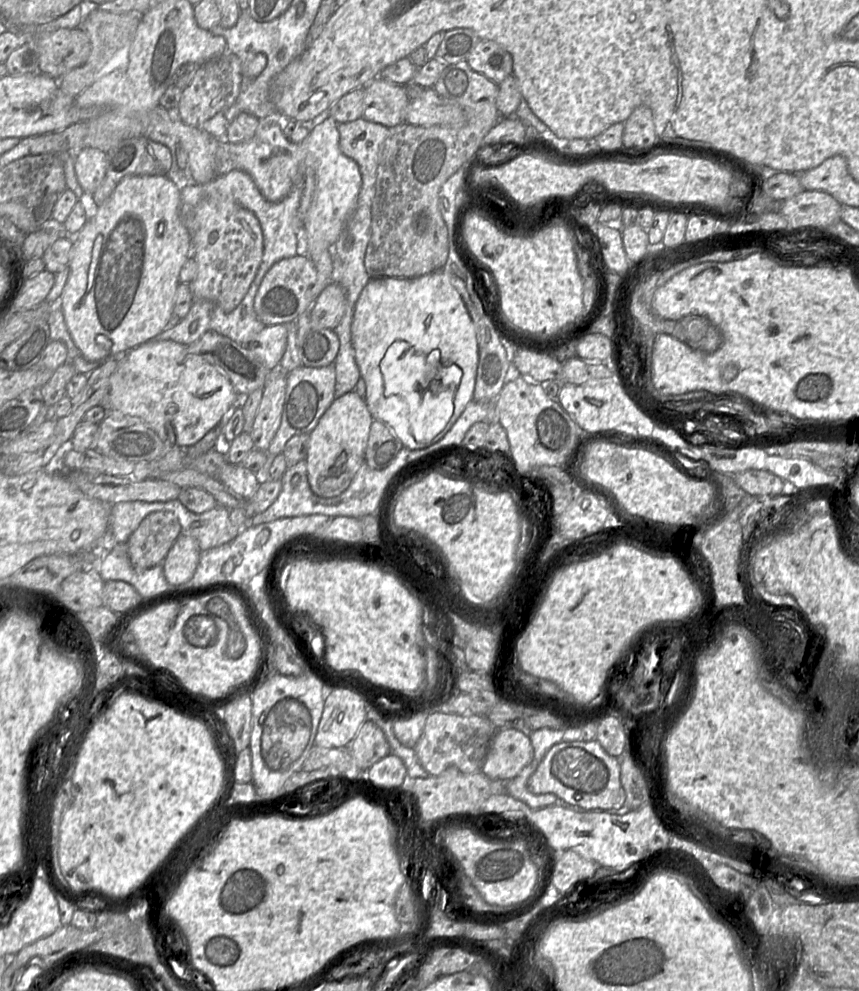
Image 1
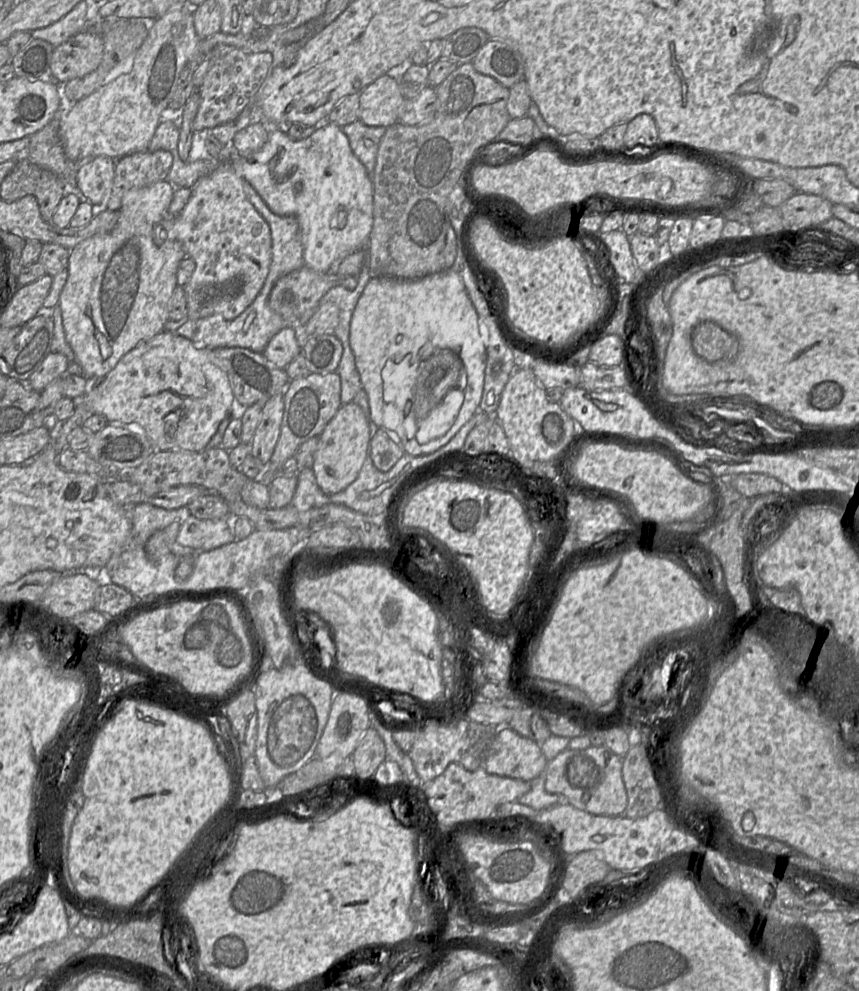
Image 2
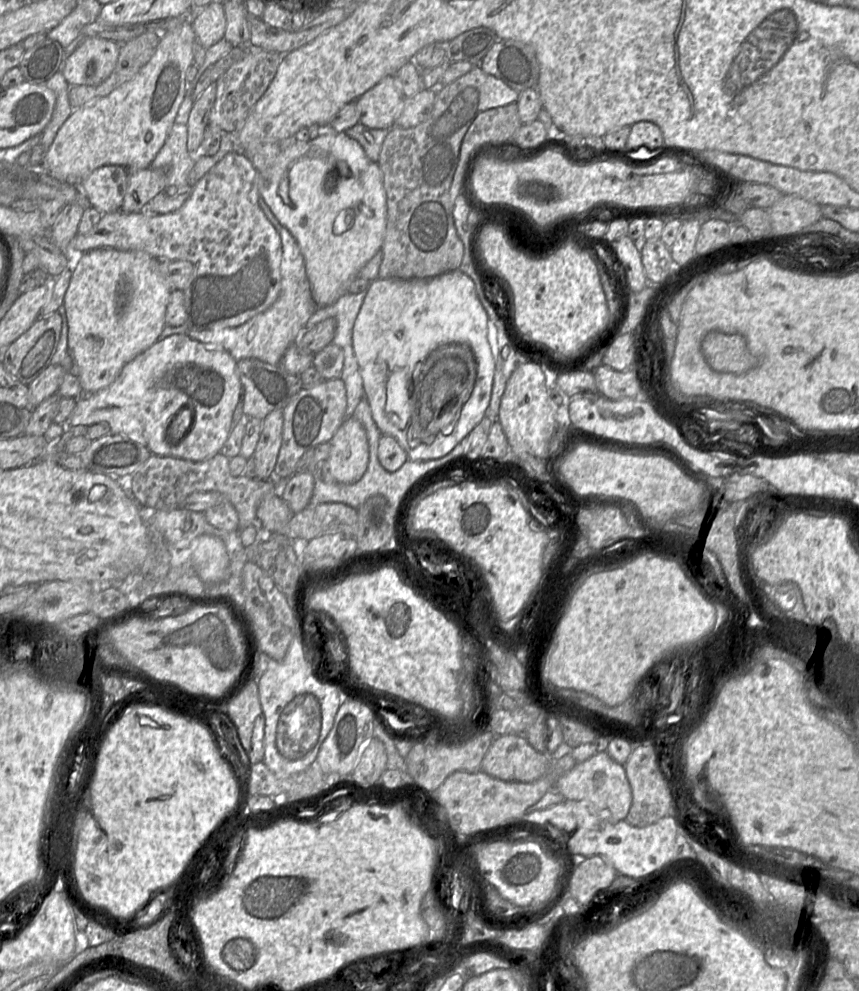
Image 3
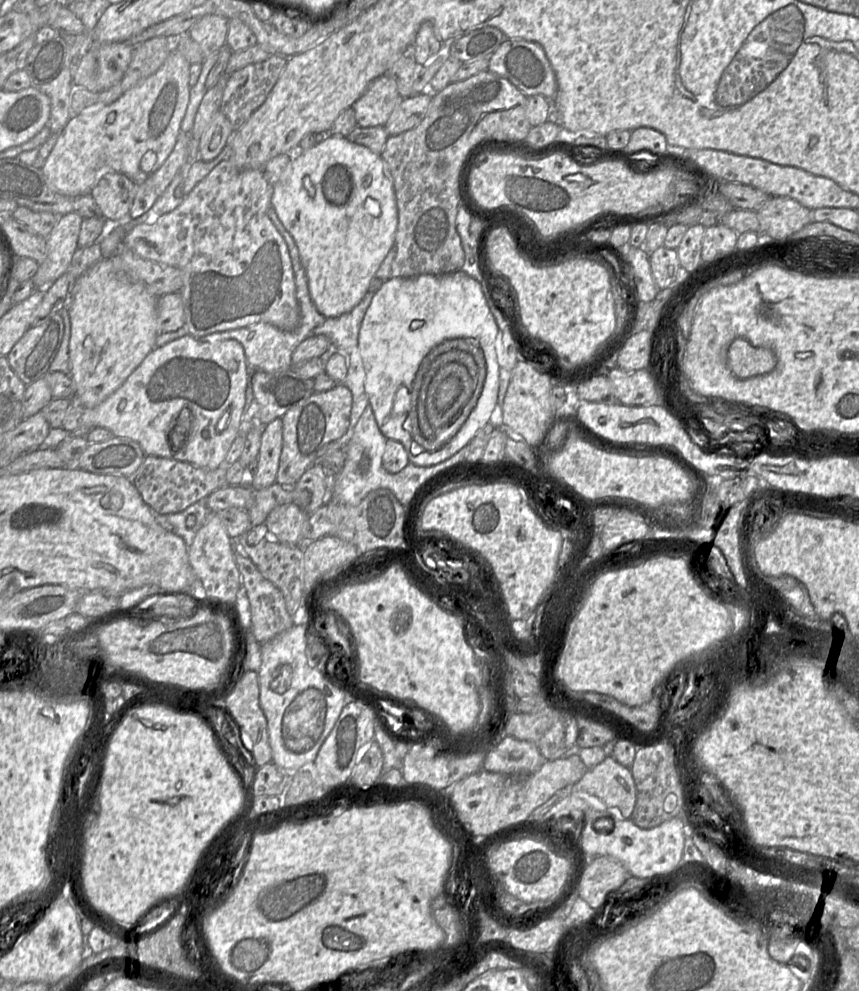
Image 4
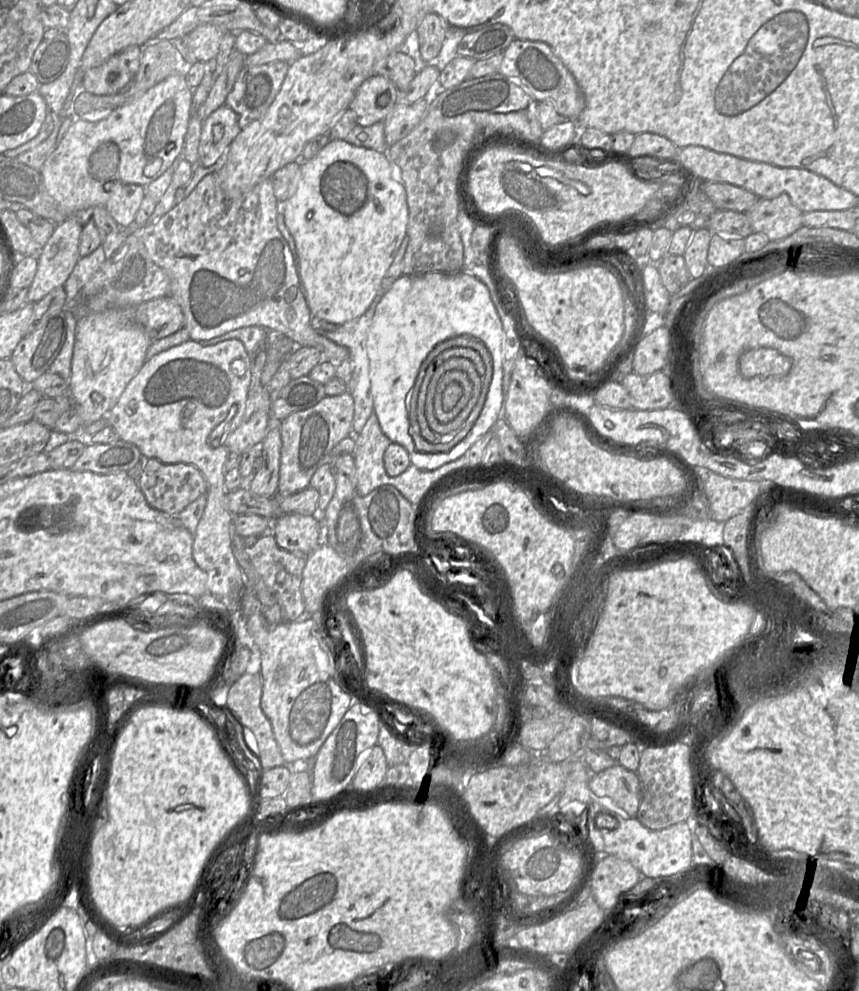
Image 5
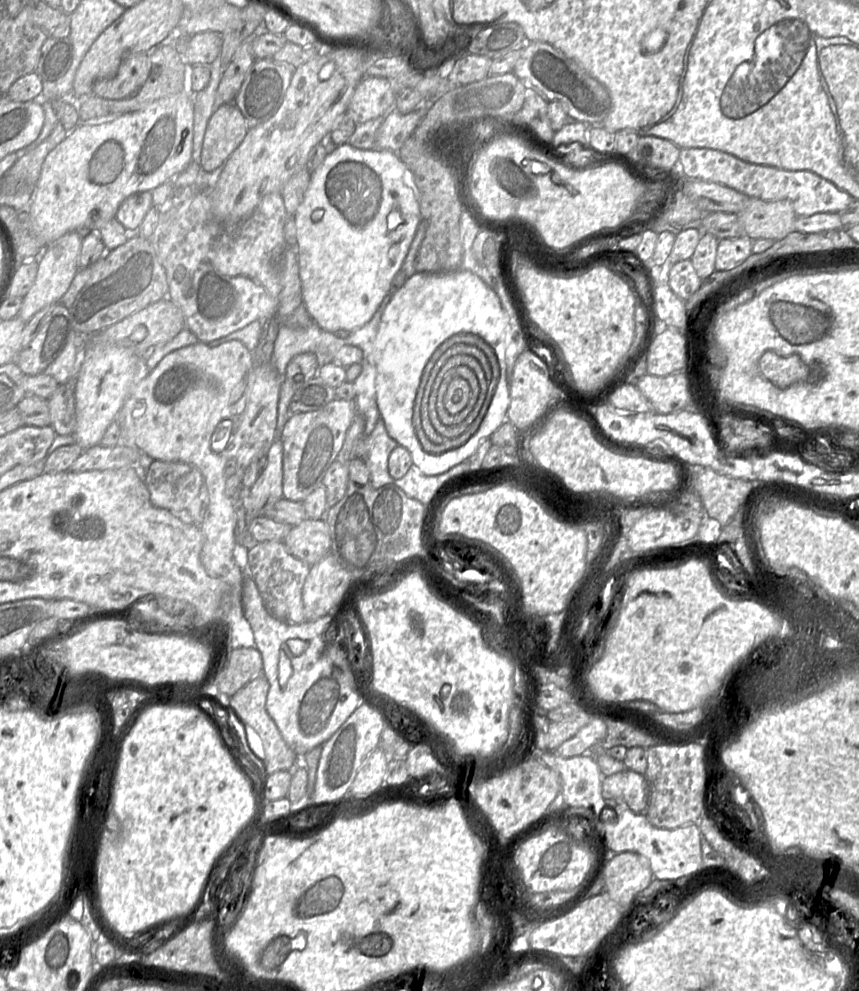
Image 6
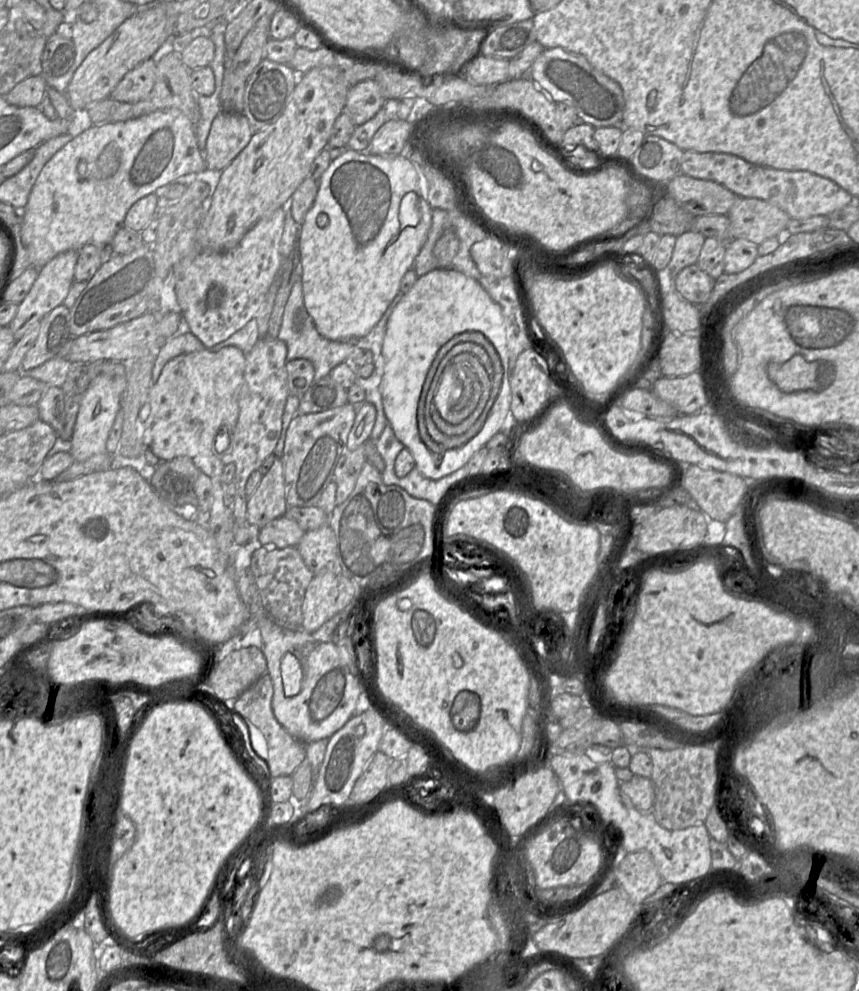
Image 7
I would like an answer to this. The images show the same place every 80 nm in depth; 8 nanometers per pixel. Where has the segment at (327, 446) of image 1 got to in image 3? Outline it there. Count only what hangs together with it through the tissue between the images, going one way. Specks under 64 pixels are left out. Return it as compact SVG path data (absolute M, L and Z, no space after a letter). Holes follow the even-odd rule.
M346 417L330 443L330 453L322 467L325 482L354 483L365 473L369 460L368 439L362 424Z

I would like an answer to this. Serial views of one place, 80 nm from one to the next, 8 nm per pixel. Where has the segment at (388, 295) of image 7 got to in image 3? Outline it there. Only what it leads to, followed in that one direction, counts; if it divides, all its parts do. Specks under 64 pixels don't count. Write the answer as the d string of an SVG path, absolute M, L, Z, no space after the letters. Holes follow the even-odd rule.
M345 132L323 134L307 142L297 141L293 136L279 145L280 154L273 166L257 174L259 194L297 241L317 306L329 306L348 293L348 285L383 245L387 196L382 172L378 163L371 161L362 146Z

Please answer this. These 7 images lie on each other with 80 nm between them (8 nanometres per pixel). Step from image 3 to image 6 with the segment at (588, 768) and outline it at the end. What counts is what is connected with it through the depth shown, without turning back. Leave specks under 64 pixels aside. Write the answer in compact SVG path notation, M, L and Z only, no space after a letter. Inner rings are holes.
M633 770L606 776L602 782L604 799L622 798L634 813L645 813L649 805L649 782L644 774Z

